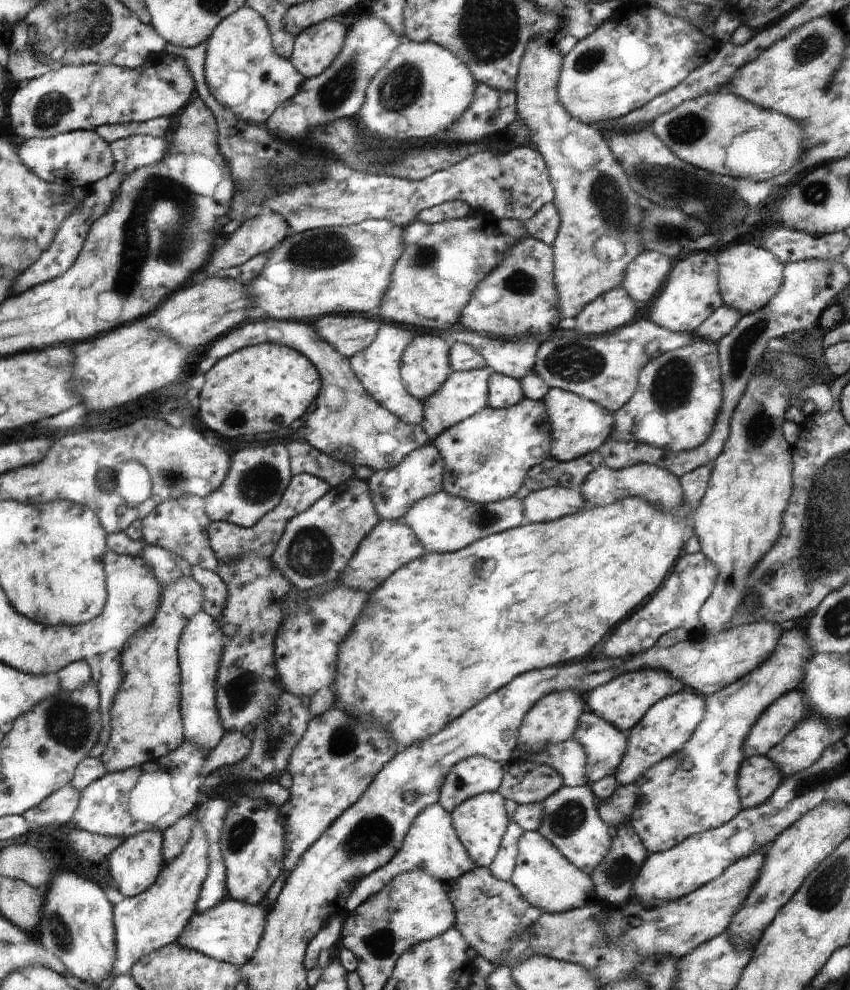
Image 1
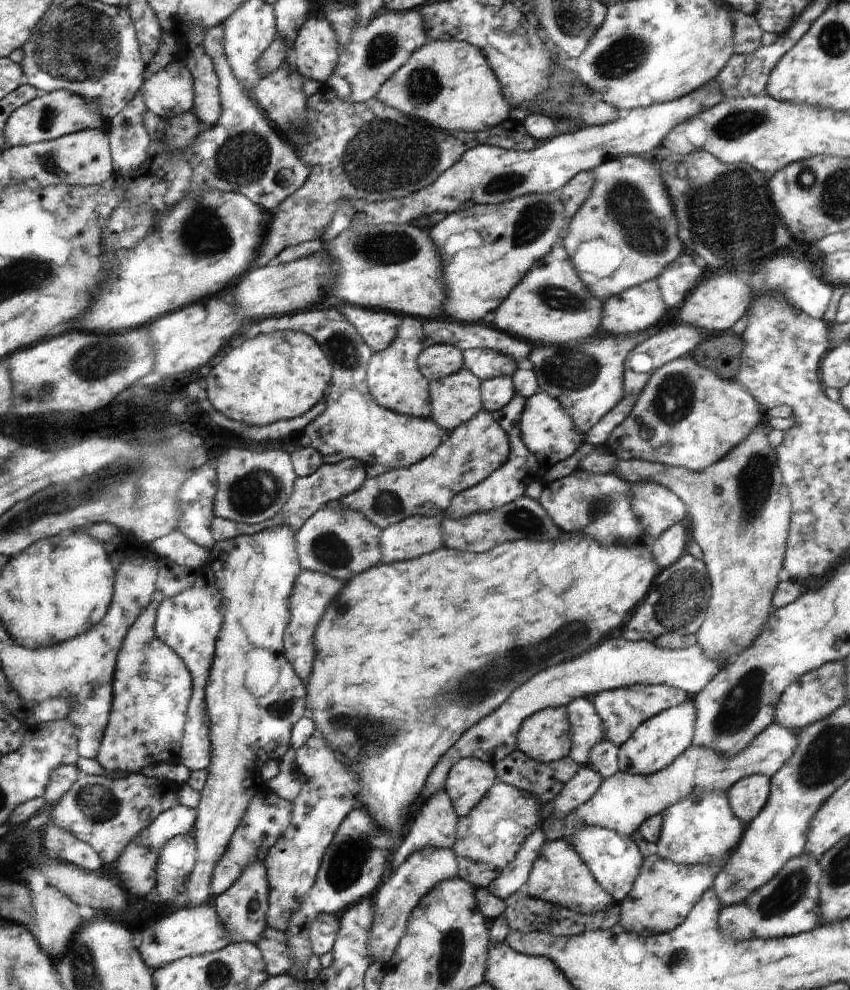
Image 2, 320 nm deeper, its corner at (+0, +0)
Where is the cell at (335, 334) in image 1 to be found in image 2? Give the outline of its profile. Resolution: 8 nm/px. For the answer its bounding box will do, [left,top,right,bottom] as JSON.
[340,305,402,352]

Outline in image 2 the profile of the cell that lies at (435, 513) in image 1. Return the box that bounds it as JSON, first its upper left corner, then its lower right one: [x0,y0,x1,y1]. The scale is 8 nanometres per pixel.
[441,494,573,553]

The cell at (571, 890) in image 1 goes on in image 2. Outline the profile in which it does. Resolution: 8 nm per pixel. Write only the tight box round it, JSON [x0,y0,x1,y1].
[521,839,614,913]

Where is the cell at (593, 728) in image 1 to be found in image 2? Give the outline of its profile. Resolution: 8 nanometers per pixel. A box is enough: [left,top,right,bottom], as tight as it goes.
[566,697,605,767]

